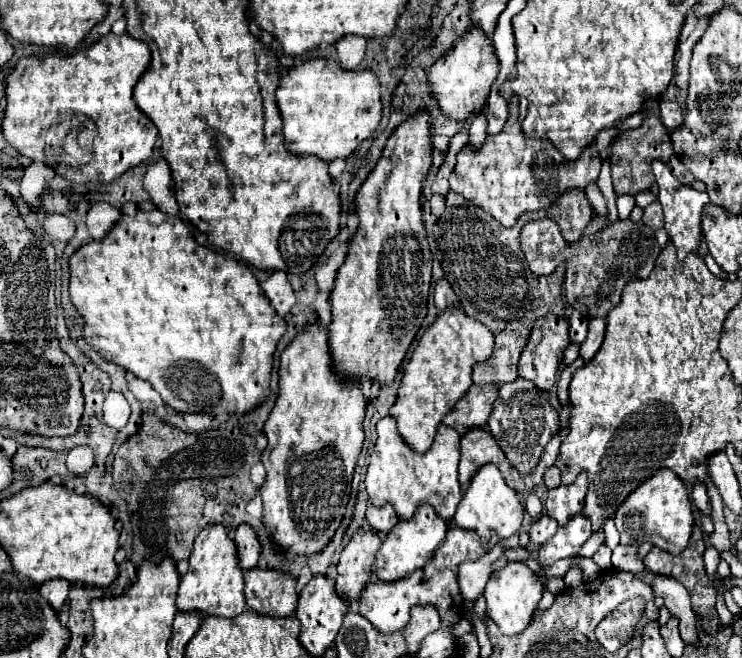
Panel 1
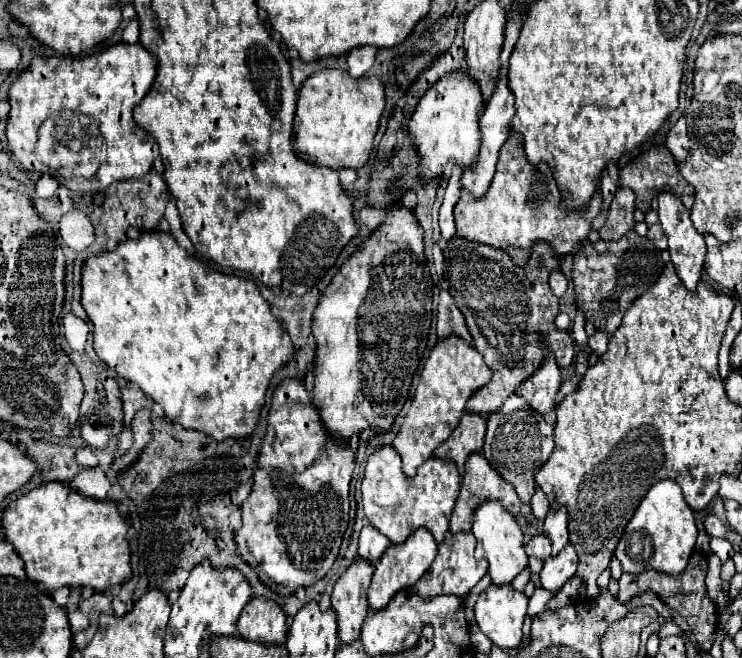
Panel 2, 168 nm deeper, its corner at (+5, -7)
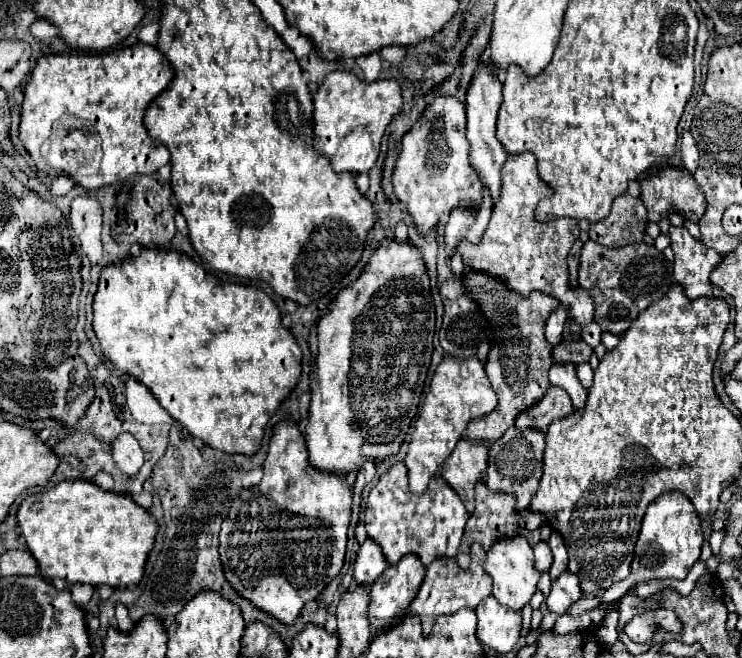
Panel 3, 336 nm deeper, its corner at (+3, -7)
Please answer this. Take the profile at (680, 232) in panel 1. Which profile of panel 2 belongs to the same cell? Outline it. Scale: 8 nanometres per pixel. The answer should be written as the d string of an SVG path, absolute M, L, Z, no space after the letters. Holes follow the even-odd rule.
M661 193L657 197L659 201L659 219L661 219L661 227L669 239L669 253L671 253L671 261L675 265L675 271L679 275L679 279L685 283L685 287L689 291L695 291L699 279L701 279L701 271L703 271L703 261L705 261L705 237L701 233L697 233L693 229L693 223L689 219L689 209L685 209L685 205L681 203L681 199L673 193Z

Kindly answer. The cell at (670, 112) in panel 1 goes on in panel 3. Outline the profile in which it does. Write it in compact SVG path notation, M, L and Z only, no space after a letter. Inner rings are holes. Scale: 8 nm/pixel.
M685 131L685 133L681 135L681 159L683 159L683 167L685 167L687 171L695 171L699 153L697 153L695 141L693 141L693 137L691 137L689 131Z

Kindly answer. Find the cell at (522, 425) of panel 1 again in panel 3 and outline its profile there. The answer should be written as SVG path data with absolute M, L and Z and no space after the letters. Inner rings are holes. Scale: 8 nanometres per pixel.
M515 425L509 427L503 437L499 437L497 441L493 441L489 445L489 459L487 459L487 477L485 483L491 491L503 491L503 493L511 493L517 499L517 511L523 511L529 507L535 491L537 491L537 483L541 479L541 471L543 471L543 453L545 453L545 433L535 429L535 427L527 427L527 429L517 429Z

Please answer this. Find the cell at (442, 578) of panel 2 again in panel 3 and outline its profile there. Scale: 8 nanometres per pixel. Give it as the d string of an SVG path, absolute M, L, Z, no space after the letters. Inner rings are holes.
M473 543L469 553L471 553L469 569L461 569L455 559L447 559L447 557L437 557L427 567L427 575L423 579L423 585L421 585L419 593L415 595L411 607L409 607L409 611L421 619L423 633L431 631L437 615L441 615L441 613L455 613L455 611L459 611L463 607L475 609L487 595L491 595L491 577L483 571L483 565L481 565L483 555L485 555L483 547Z

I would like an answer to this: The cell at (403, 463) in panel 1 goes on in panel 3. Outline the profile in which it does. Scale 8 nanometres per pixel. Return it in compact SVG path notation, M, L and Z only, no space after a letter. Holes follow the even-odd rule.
M395 463L387 473L379 477L373 485L365 511L365 527L373 541L377 541L393 565L407 553L417 553L423 565L429 565L435 557L455 557L457 547L463 537L463 527L469 513L455 495L455 491L445 483L443 477L431 479L425 493L415 495L407 489L407 475L403 473L403 463Z

